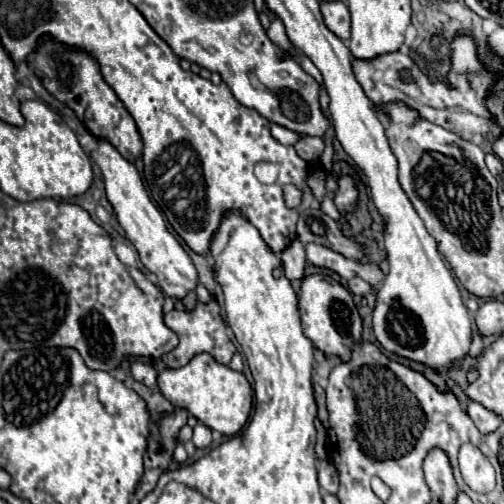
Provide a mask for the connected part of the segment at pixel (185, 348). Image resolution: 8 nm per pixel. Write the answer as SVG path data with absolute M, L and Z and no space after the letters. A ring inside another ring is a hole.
M216 299L210 303L198 303L194 311L170 311L164 315L164 323L178 335L180 345L168 353L168 367L182 367L198 353L210 353L218 363L228 365L234 355L234 343L228 337L228 329L220 317L220 305Z

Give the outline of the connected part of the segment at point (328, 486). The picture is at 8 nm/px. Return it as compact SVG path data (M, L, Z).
M326 459L318 463L318 481L324 491L328 491L332 495L338 493L338 473L336 473L334 465Z

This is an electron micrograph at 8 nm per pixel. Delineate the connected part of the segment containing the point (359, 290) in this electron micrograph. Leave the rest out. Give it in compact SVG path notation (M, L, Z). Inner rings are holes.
M360 277L350 279L350 281L348 281L348 289L350 289L354 295L360 295L360 297L374 293L374 289L372 289L364 279L360 279Z

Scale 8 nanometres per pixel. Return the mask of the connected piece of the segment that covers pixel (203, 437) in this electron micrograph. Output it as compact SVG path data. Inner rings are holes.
M198 423L198 425L194 427L192 443L194 443L198 449L206 449L206 447L212 443L212 431L210 431L206 425Z

